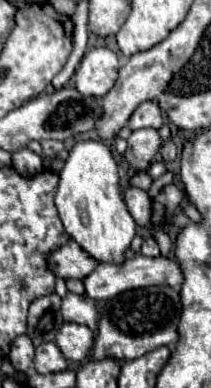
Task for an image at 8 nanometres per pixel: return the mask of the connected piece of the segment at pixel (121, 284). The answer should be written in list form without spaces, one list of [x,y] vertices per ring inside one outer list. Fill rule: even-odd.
[[[136,254],[132,260],[124,260],[122,264],[98,264],[96,270],[84,280],[84,286],[86,286],[86,294],[94,300],[108,300],[108,298],[114,298],[116,294],[120,292],[126,292],[126,290],[134,290],[134,288],[142,288],[142,286],[158,286],[158,284],[168,284],[168,286],[180,286],[184,282],[184,276],[182,276],[182,270],[178,266],[176,260],[170,260],[170,258],[162,258],[162,256],[156,256],[156,258],[146,258],[142,254]]]

